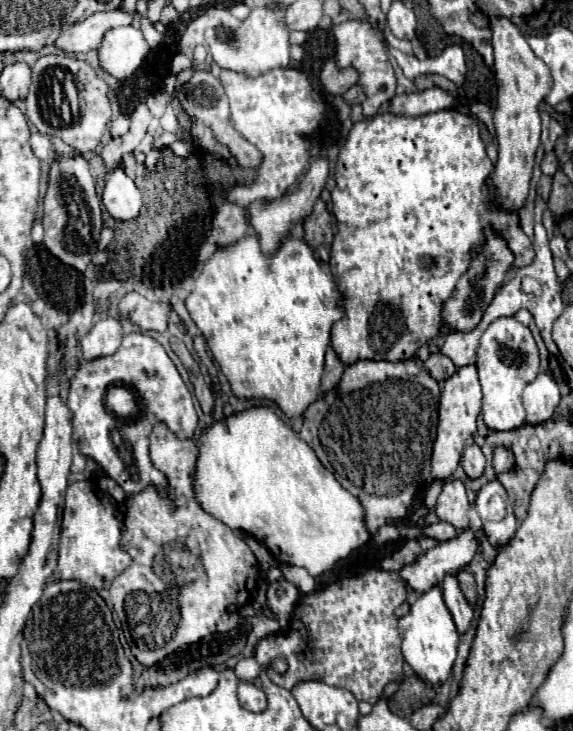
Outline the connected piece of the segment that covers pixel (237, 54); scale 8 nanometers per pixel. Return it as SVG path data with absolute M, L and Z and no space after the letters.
M256 8L242 22L238 30L234 30L228 38L226 34L208 36L208 46L214 62L232 72L240 72L244 76L260 76L260 72L270 72L272 68L286 68L290 64L290 44L288 44L288 28L282 22L284 8Z

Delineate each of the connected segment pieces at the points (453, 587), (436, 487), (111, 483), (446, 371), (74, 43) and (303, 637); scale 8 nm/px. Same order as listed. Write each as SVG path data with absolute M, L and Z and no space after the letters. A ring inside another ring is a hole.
M444 576L444 580L442 580L442 592L444 592L446 606L448 606L448 610L454 616L458 632L464 634L468 630L472 618L474 618L474 612L472 612L470 604L466 602L466 598L464 598L464 594L460 590L456 576Z
M434 481L431 483L425 499L424 499L424 505L428 508L435 508L436 502L437 502L437 498L440 494L440 492L442 491L442 487L443 487L443 482L442 481Z
M101 476L99 478L99 487L109 493L116 503L121 504L126 500L126 496L122 488L111 478Z
M430 354L430 358L424 362L424 368L430 372L430 376L438 382L444 382L446 378L450 378L454 372L456 372L456 366L454 362L444 356L444 354Z
M122 10L96 12L96 14L88 16L86 20L82 20L80 24L74 24L68 30L64 30L56 38L54 46L58 46L64 52L72 52L72 54L96 50L102 42L102 36L106 34L106 30L112 30L116 26L126 26L134 18L136 18L136 14L126 14Z
M362 568L358 574L348 574L324 590L302 596L296 604L290 630L260 640L254 656L266 668L272 682L286 690L292 690L302 680L322 680L330 686L350 690L356 700L376 704L388 682L404 678L404 658L394 608L400 606L406 596L408 590L394 572ZM276 658L288 662L284 674L270 668Z

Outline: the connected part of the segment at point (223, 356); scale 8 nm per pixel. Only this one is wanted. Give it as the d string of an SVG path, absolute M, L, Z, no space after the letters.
M246 236L234 246L218 248L212 258L206 260L192 294L186 298L186 308L228 378L232 394L240 400L272 400L288 418L296 418L302 416L320 394L330 328L344 314L344 310L336 306L338 300L340 294L328 264L316 260L304 240L288 236L274 256L266 256L260 250L258 238Z

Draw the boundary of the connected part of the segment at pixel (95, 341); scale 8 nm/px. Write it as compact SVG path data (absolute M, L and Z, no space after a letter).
M104 318L98 320L92 330L80 340L82 344L82 358L84 360L94 360L102 356L110 356L118 350L122 342L122 330L120 330L120 320L114 318Z

